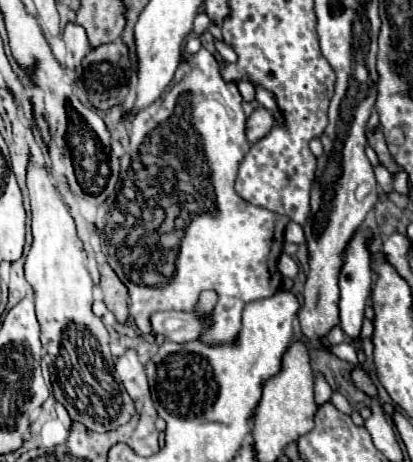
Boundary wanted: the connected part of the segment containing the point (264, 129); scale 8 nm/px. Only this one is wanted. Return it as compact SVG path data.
M264 106L254 108L254 112L250 114L248 122L246 122L246 138L250 142L260 140L262 136L266 136L274 126L274 116L272 112L268 112Z

